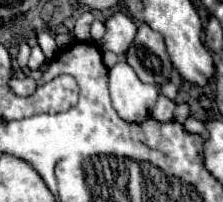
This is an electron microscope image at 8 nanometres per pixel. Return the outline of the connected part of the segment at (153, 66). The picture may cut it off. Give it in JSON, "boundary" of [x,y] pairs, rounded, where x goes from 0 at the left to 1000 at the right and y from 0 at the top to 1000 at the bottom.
{"boundary":[[[632,119],[614,139],[605,208],[587,218],[561,297],[614,356],[632,406],[659,416],[722,426],[731,396],[758,396],[776,356],[776,317],[722,168],[677,149],[659,119]]]}

